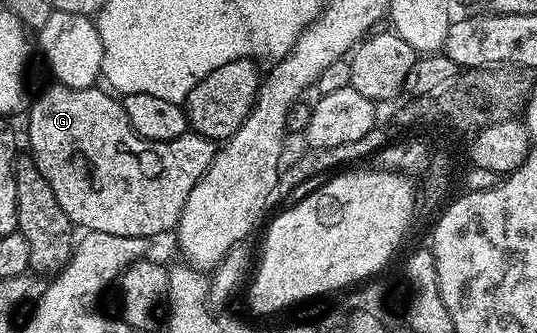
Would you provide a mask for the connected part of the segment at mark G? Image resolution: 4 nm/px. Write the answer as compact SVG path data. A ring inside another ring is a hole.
M52 84L49 90L37 96L36 103L28 110L27 149L38 164L38 172L42 172L50 188L54 188L54 196L73 227L84 226L85 231L97 230L110 232L114 236L149 240L155 239L155 234L175 231L194 184L198 184L214 160L217 143L195 132L183 134L169 142L146 140L134 132L124 111L123 101L107 89L100 89L72 90Z

